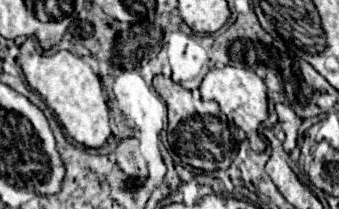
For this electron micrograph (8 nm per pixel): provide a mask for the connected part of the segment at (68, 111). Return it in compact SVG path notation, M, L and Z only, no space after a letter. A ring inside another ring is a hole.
M25 40L21 44L19 66L29 86L35 88L45 98L45 104L57 114L67 136L71 136L75 142L87 148L101 148L105 144L105 140L111 136L109 108L103 100L99 76L83 58L67 50L59 50L53 56L45 56L35 48L33 40Z

